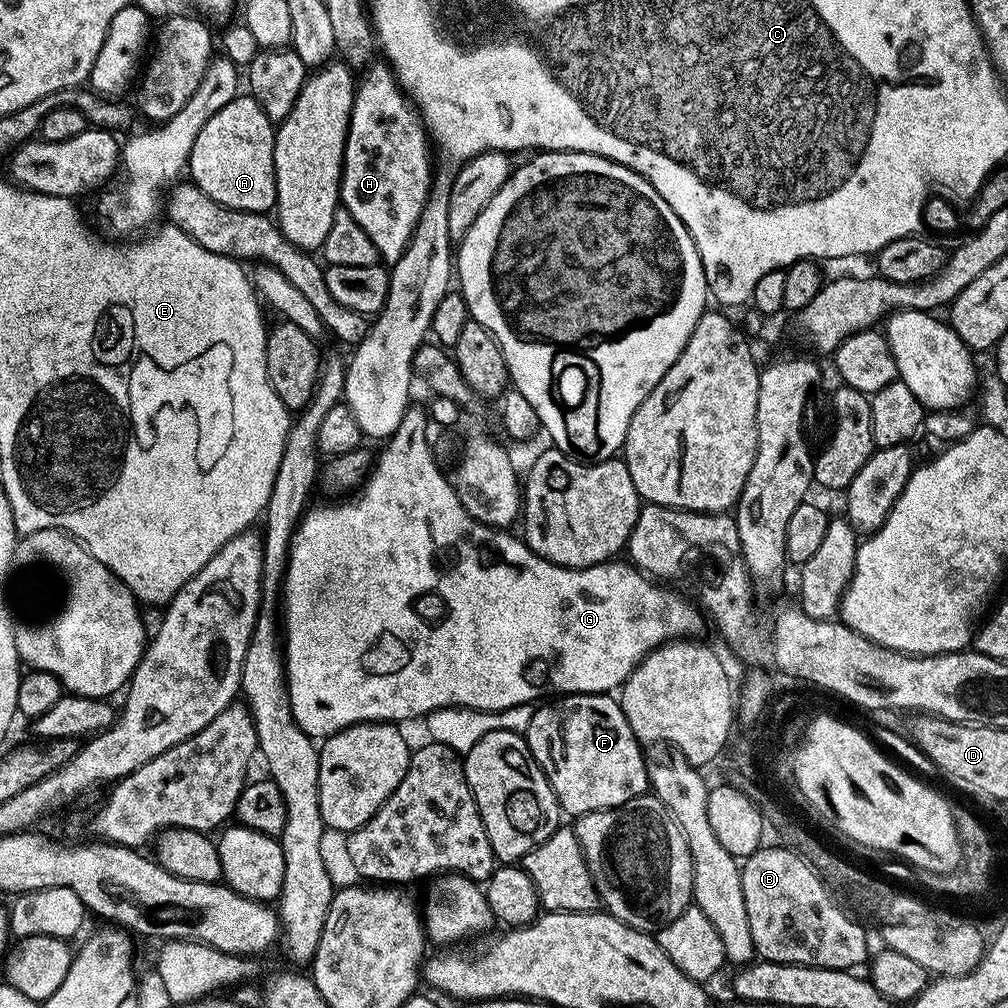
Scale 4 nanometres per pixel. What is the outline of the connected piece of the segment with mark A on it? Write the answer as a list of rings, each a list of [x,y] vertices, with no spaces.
[[[238,94],[218,114],[202,126],[198,138],[188,155],[187,171],[192,172],[191,183],[201,188],[207,196],[214,198],[227,208],[237,208],[247,212],[271,213],[276,206],[276,171],[274,170],[274,146],[276,145],[276,128],[274,121],[262,110],[262,106],[251,95]]]

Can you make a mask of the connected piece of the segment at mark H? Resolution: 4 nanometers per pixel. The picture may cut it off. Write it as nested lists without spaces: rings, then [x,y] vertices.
[[[373,62],[367,65],[363,72],[364,77],[361,80],[359,77],[356,84],[356,97],[352,103],[352,113],[348,115],[348,137],[344,147],[344,164],[340,168],[340,204],[348,211],[350,218],[354,218],[354,222],[358,222],[358,226],[362,226],[362,230],[366,230],[366,238],[370,238],[370,242],[374,242],[377,257],[385,265],[393,266],[399,262],[399,259],[402,258],[405,250],[407,250],[412,235],[414,235],[418,226],[419,216],[422,214],[423,207],[430,202],[431,196],[428,195],[432,192],[432,156],[434,160],[434,148],[430,143],[428,130],[424,126],[424,121],[420,118],[416,105],[405,96],[403,88],[400,87],[400,84],[396,81],[396,76],[392,73],[391,67],[384,62]]]

